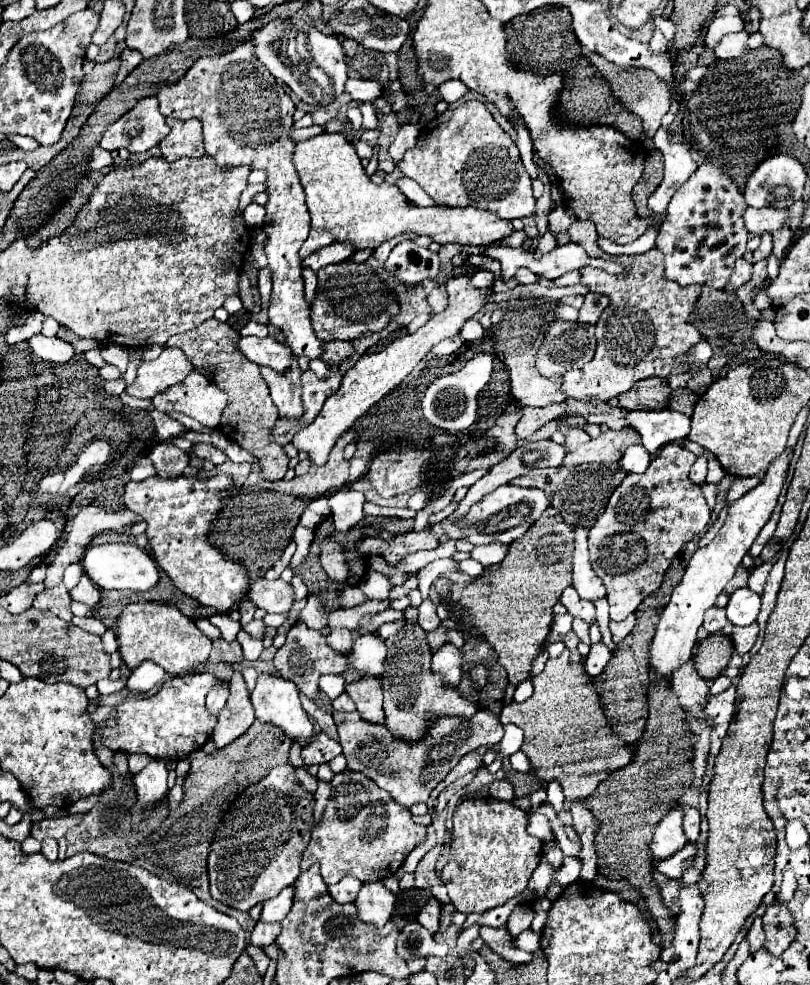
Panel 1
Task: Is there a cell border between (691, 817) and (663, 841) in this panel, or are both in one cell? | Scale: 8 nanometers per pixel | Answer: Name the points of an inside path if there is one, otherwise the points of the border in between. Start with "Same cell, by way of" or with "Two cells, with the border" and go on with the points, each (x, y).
Two cells, with the border (677, 808), (678, 810), (681, 810), (683, 812), (682, 828), (684, 829), (684, 834), (686, 835), (686, 838), (690, 842)

